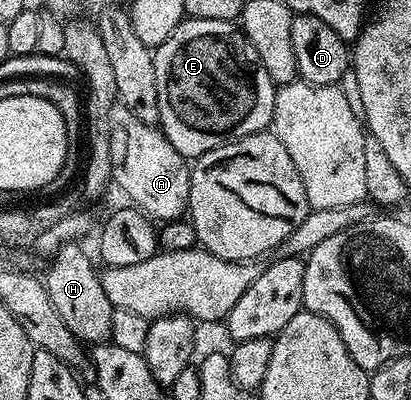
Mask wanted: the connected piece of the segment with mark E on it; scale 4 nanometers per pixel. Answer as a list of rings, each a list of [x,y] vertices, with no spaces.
[[[185,18],[153,51],[155,85],[159,89],[159,130],[186,160],[196,161],[203,153],[264,132],[272,124],[277,87],[267,77],[259,53],[247,41],[236,22]]]

